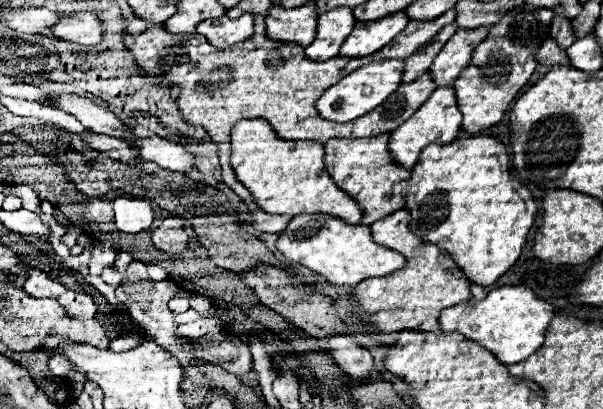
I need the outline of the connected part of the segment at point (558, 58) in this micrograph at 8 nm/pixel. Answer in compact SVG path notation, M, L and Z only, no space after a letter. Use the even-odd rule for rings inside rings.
M552 38L544 40L544 44L540 46L540 50L536 52L534 58L538 64L544 64L544 66L554 66L554 64L566 66L566 64L570 64L566 52L562 48L558 48L558 44Z

